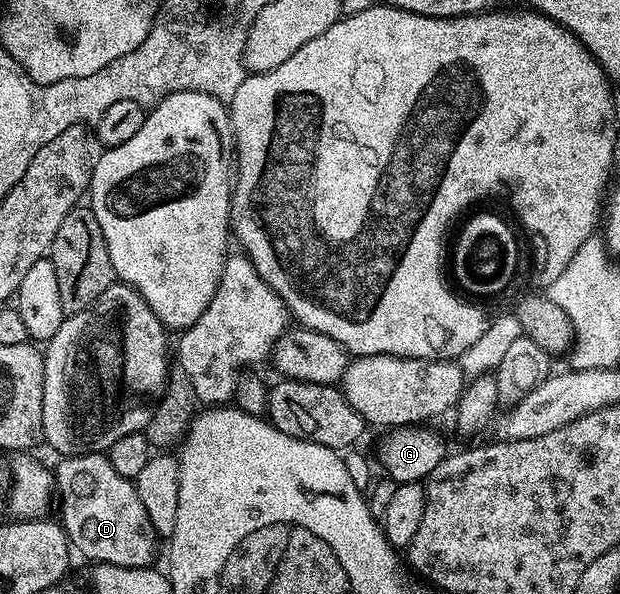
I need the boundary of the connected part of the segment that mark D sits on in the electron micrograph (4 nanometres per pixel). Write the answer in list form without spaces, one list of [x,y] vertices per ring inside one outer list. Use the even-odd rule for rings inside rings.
[[[104,453],[100,454],[71,454],[60,459],[61,463],[55,466],[55,490],[59,495],[59,506],[61,502],[61,515],[59,515],[59,521],[65,528],[66,534],[69,536],[72,549],[77,550],[85,558],[91,558],[91,562],[100,564],[106,562],[112,566],[147,566],[152,567],[154,565],[153,557],[157,554],[157,541],[159,541],[159,535],[157,529],[153,527],[153,524],[147,516],[147,508],[143,508],[143,500],[139,500],[139,492],[136,485],[130,479],[119,476],[119,472],[115,472],[115,468],[111,468],[111,460]]]

